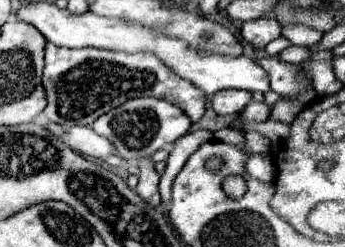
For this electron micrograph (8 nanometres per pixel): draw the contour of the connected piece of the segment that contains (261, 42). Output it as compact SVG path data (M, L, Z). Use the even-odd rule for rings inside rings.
M260 17L260 19L252 19L252 21L244 21L240 33L256 49L264 49L270 41L274 41L276 37L282 35L280 31L282 31L282 27L276 19Z

